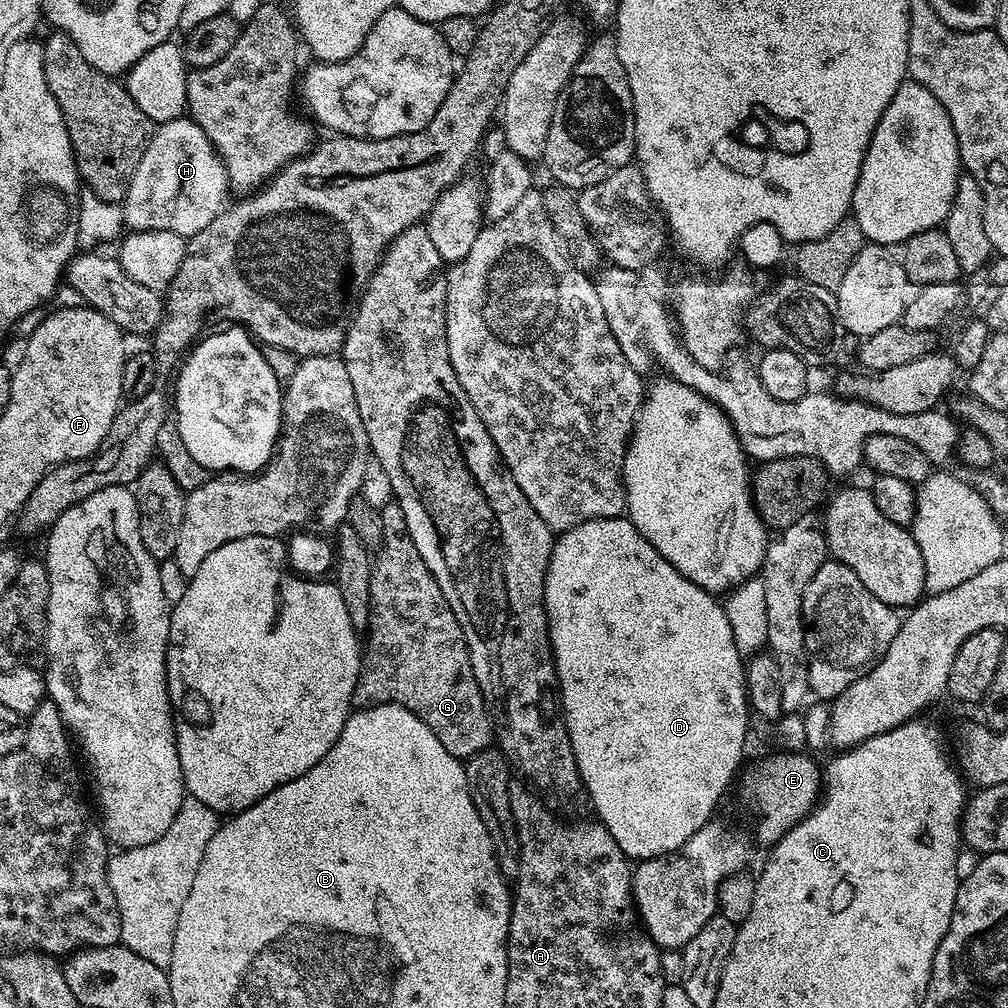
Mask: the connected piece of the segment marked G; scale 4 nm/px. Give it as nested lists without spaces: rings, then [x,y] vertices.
[[[393,502],[380,509],[384,527],[384,543],[380,545],[372,561],[370,574],[370,618],[366,635],[368,644],[362,648],[360,677],[354,686],[352,703],[357,709],[374,708],[377,704],[401,704],[413,712],[457,758],[477,756],[494,740],[494,721],[484,702],[484,695],[470,666],[468,643],[462,634],[462,626],[434,574],[422,562],[418,546],[408,533],[400,505]]]

